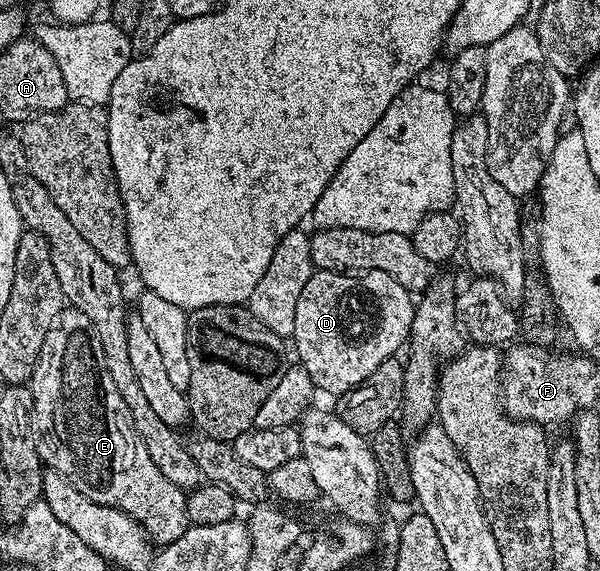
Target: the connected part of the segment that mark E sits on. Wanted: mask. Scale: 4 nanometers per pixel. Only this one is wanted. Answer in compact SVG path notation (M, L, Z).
M72 307L61 310L55 319L53 329L47 331L43 351L35 363L31 378L33 390L33 432L37 438L37 450L42 466L62 473L87 499L115 507L131 519L135 519L147 531L150 541L158 546L169 545L183 535L191 522L187 513L186 490L175 487L175 483L155 467L143 439L133 428L133 416L129 414L111 371L105 366L103 347L99 335L91 327L91 319L83 311Z

